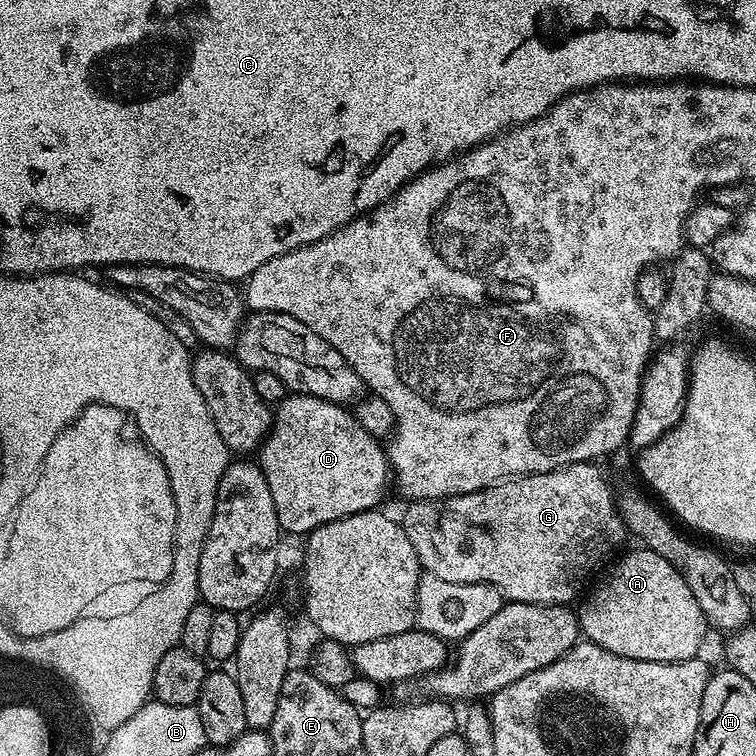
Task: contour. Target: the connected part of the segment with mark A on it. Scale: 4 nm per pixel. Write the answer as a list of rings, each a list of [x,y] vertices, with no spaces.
[[[637,549],[624,555],[578,608],[583,637],[619,657],[667,664],[695,659],[710,628],[704,611],[666,558]]]

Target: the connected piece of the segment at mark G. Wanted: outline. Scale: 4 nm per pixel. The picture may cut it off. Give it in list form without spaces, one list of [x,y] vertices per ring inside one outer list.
[[[596,462],[568,464],[565,468],[555,468],[549,472],[531,472],[529,476],[517,476],[491,484],[470,494],[447,496],[444,500],[414,500],[407,505],[402,523],[410,542],[414,542],[414,550],[420,559],[420,567],[427,575],[442,578],[442,582],[451,584],[492,584],[499,588],[509,601],[517,600],[527,604],[562,604],[571,605],[572,599],[584,588],[584,583],[592,576],[592,571],[623,542],[626,537],[624,519],[620,516],[617,489],[612,489],[606,473]]]

